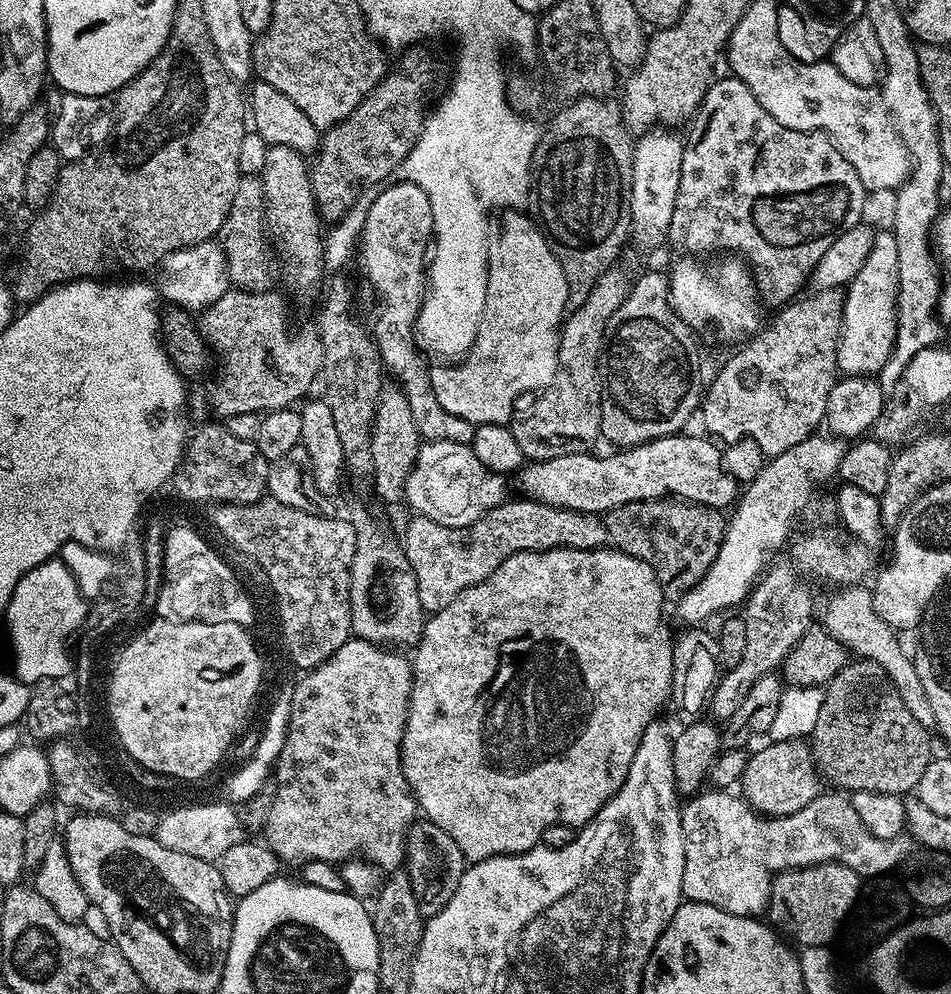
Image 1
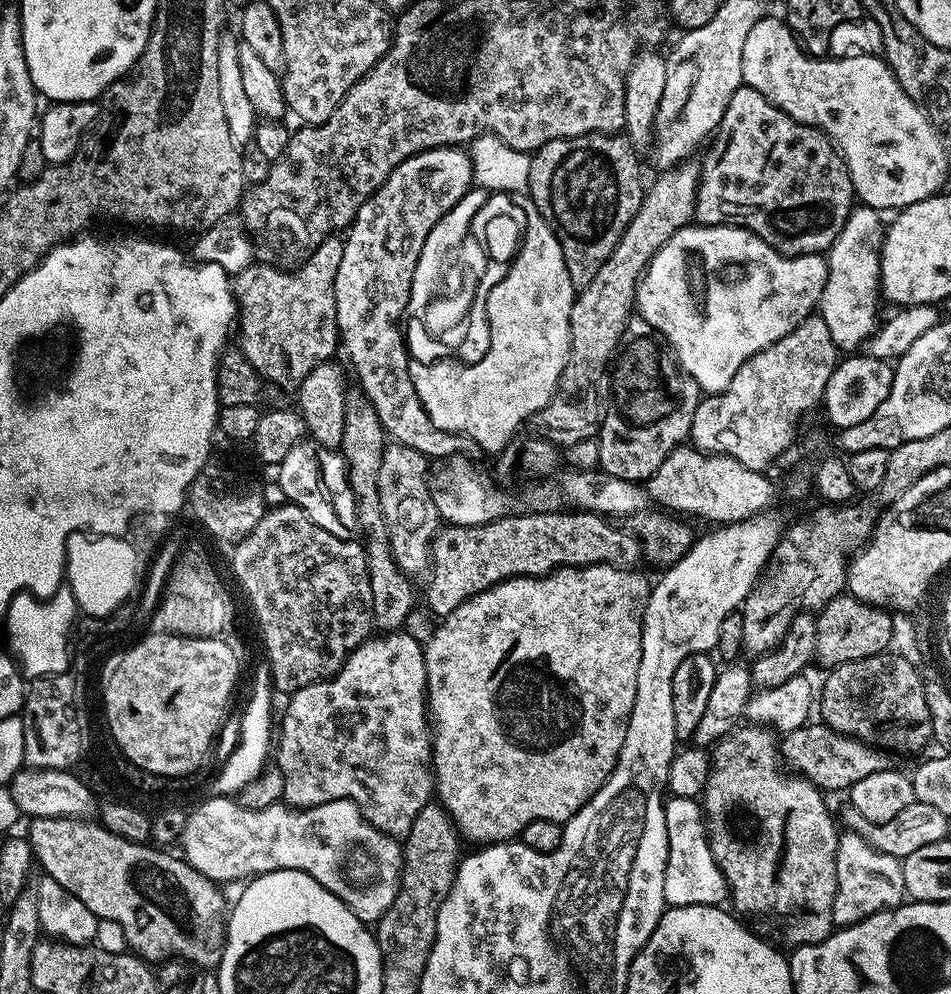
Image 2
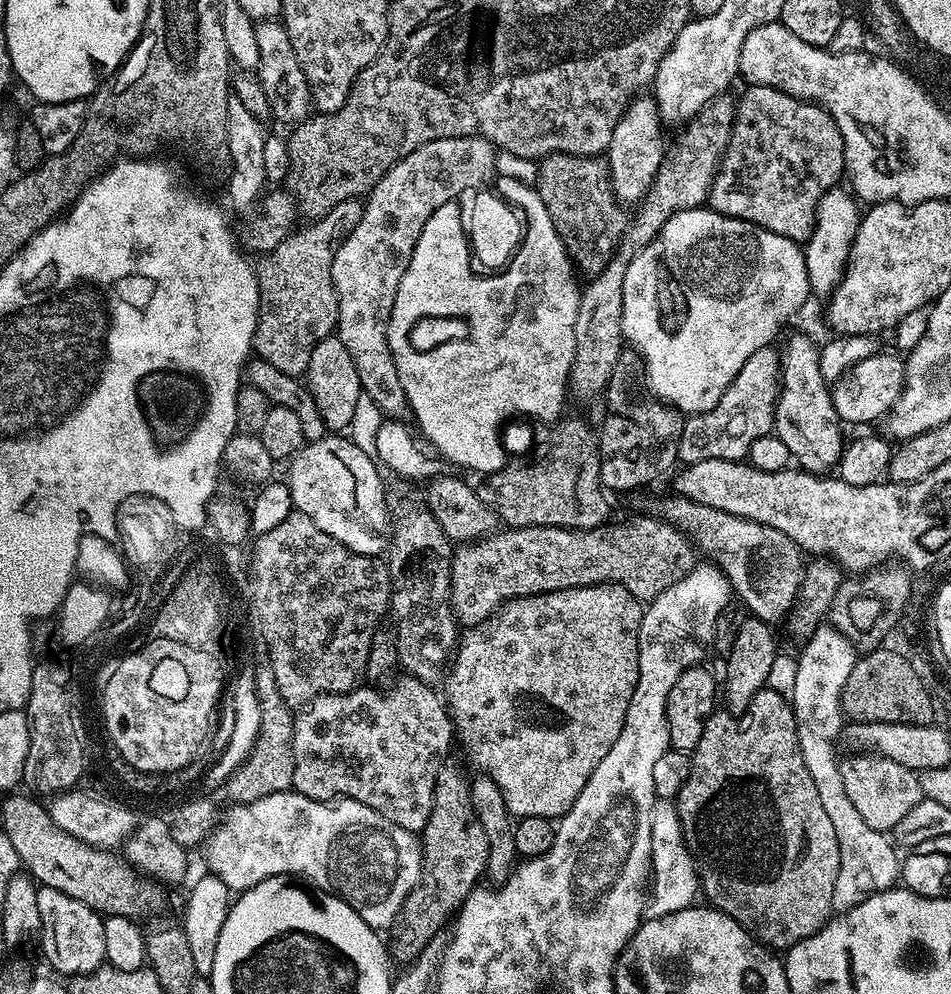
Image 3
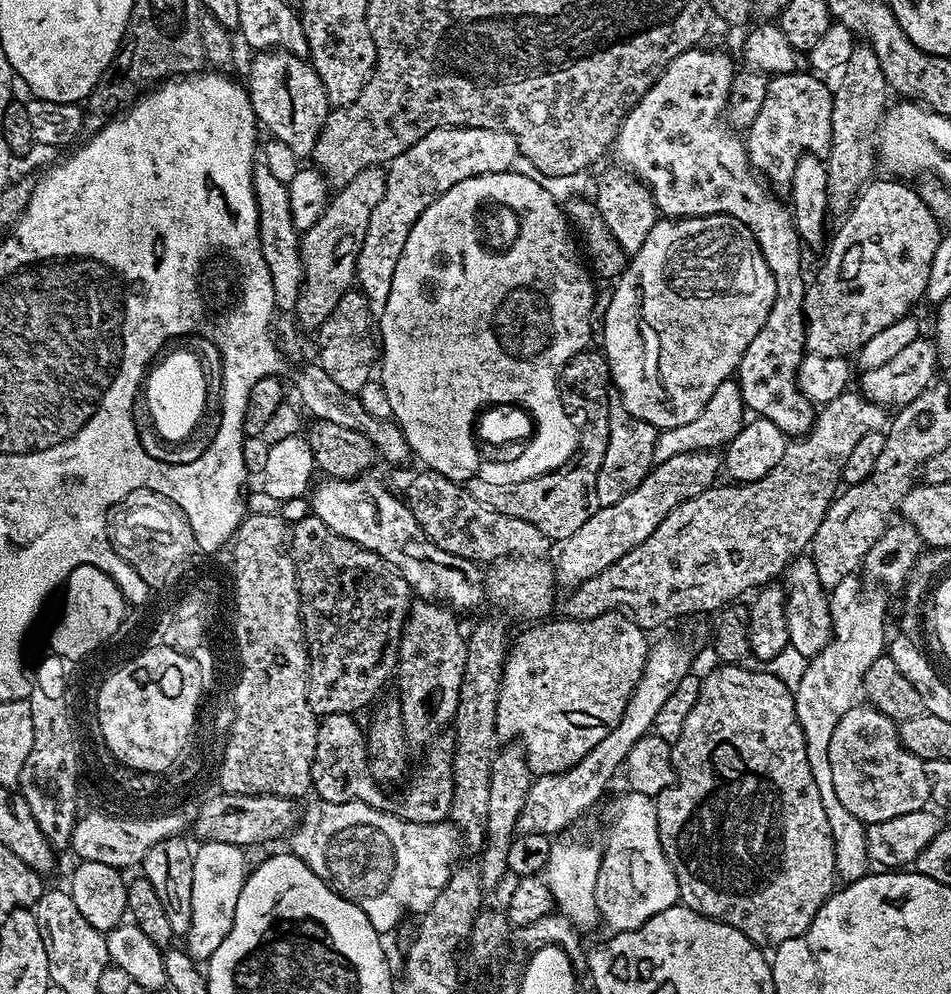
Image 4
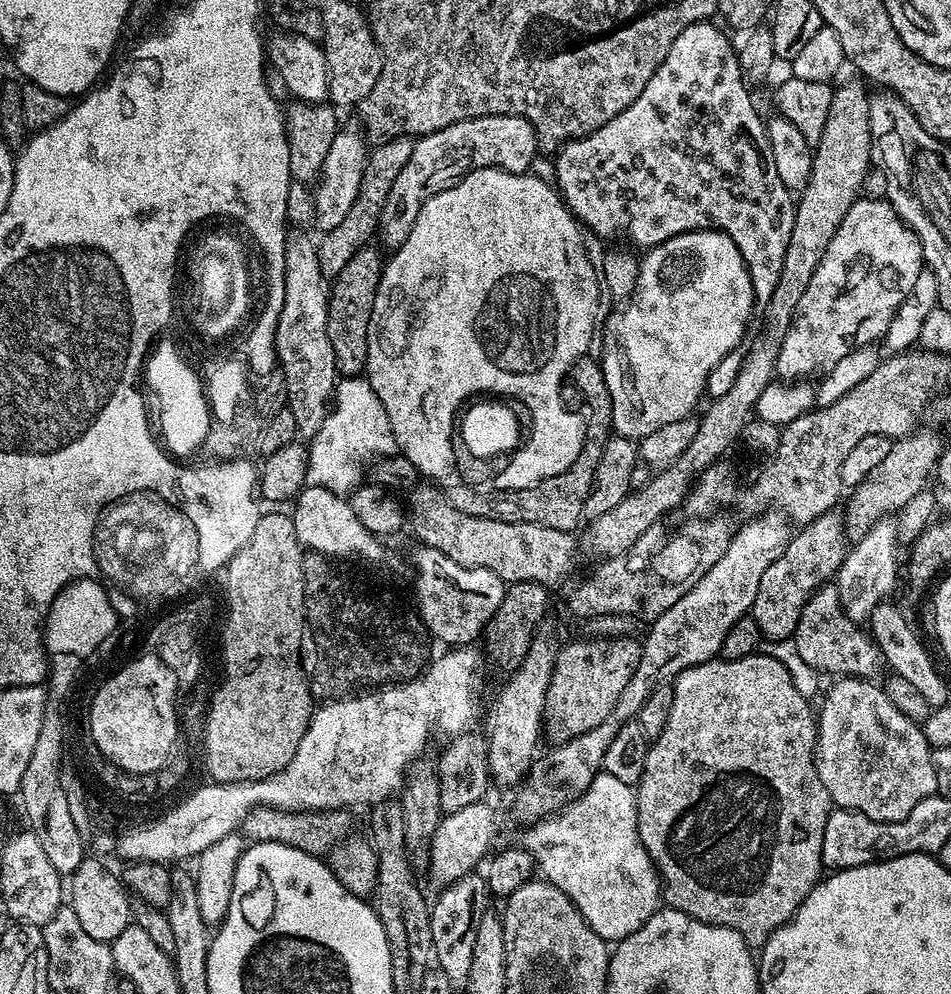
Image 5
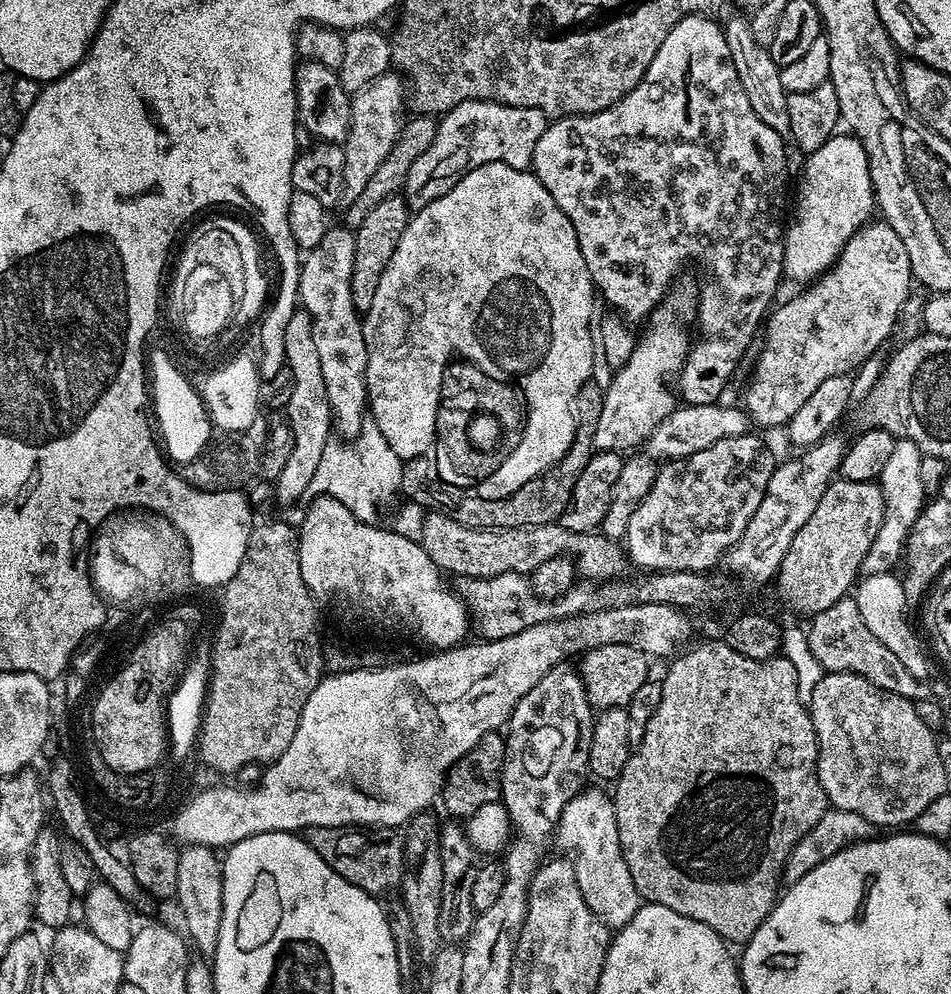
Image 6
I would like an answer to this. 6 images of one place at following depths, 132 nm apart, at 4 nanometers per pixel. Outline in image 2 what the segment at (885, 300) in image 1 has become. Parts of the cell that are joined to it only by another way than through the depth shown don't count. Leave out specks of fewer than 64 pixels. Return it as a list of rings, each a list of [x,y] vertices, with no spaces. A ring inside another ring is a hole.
[[[867,206],[853,207],[852,213],[846,218],[838,238],[829,246],[826,259],[828,262],[828,281],[820,295],[818,315],[825,322],[825,329],[830,332],[830,337],[840,350],[856,350],[859,346],[867,345],[878,327],[876,311],[882,305],[880,291],[880,244],[884,240],[886,231],[885,221],[880,221],[881,213],[877,209]]]

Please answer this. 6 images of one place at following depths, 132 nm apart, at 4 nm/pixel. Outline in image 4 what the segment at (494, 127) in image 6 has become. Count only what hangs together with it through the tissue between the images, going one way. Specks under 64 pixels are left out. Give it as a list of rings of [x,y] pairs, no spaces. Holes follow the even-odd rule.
[[[439,128],[430,130],[426,138],[414,142],[410,150],[398,154],[386,165],[386,190],[382,194],[382,202],[374,206],[374,214],[370,214],[370,226],[366,226],[366,238],[362,238],[362,246],[356,255],[355,283],[358,291],[368,300],[369,313],[379,314],[386,306],[386,298],[390,298],[390,282],[394,282],[394,270],[398,266],[398,258],[402,258],[402,250],[406,250],[406,238],[410,238],[410,230],[414,222],[425,212],[450,186],[458,186],[471,176],[481,176],[491,172],[506,172],[515,165],[518,149],[512,133],[502,130],[486,130],[485,128]]]

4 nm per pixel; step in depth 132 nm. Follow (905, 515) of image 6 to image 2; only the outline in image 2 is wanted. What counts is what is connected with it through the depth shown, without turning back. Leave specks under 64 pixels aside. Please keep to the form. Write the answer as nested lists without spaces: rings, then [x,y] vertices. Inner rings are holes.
[[[848,830],[840,836],[836,851],[838,886],[834,894],[832,923],[836,928],[854,926],[870,914],[885,912],[905,903],[904,865],[901,857],[882,854],[870,846],[858,833]]]

